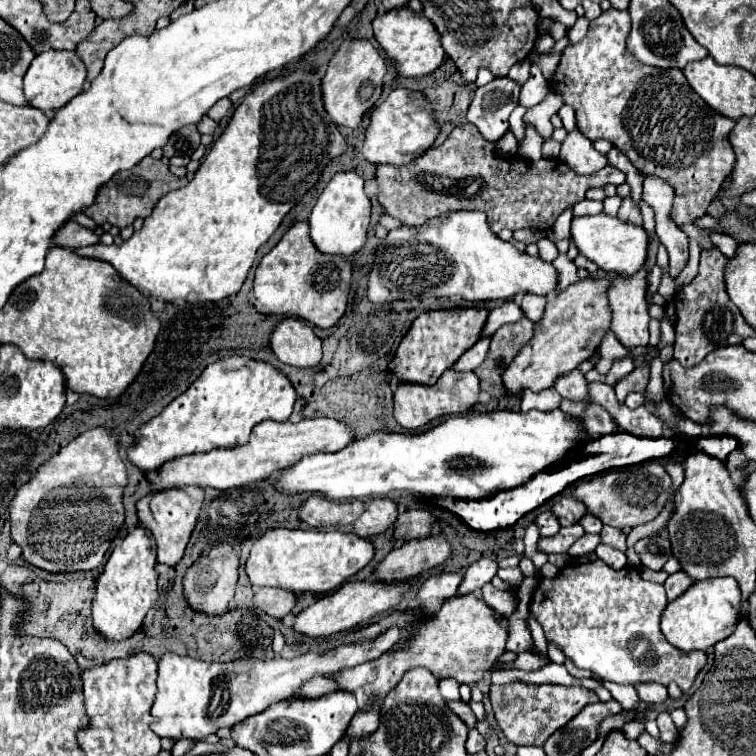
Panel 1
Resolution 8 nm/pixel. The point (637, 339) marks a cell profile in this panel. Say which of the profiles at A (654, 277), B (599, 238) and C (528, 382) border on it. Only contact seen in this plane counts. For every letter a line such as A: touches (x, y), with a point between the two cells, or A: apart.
A: touches (647, 286)
B: touches (623, 275)
C: touches (609, 298)

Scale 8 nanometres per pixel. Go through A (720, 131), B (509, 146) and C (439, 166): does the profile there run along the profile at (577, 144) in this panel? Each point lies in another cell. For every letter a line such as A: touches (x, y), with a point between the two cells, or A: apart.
A: touches (584, 135)
B: apart
C: touches (579, 173)

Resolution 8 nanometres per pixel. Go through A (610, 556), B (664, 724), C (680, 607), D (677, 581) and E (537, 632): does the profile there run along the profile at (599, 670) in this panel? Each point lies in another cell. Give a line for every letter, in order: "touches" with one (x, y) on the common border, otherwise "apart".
A: touches (609, 565)
B: apart
C: touches (669, 641)
D: touches (665, 592)
E: touches (540, 625)

